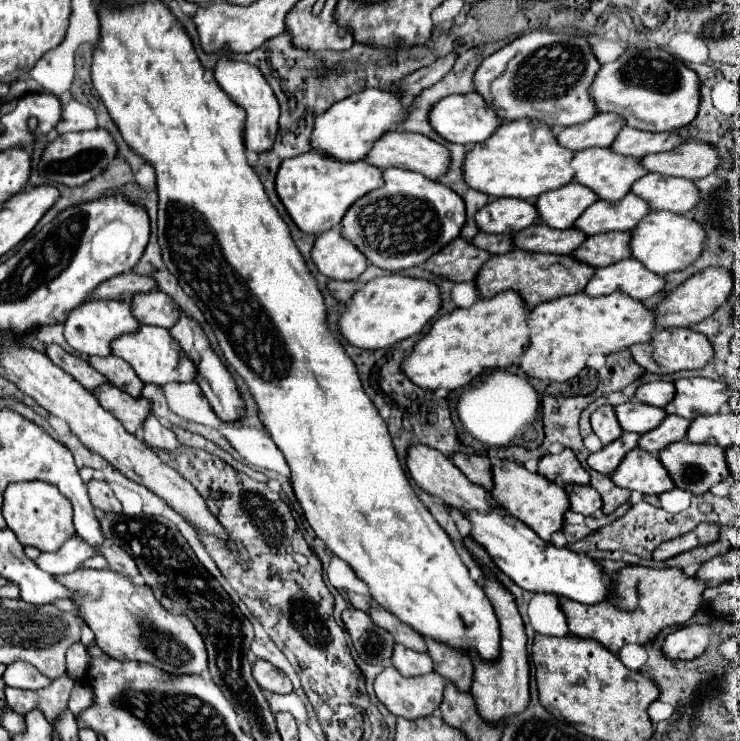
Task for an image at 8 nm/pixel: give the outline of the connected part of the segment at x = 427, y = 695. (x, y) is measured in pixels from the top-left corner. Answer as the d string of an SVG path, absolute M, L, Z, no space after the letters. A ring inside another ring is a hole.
M394 666L384 668L374 682L374 690L378 700L394 714L394 716L402 716L408 720L416 720L416 718L424 718L430 716L438 710L440 702L442 702L442 690L444 690L446 680L442 676L438 676L438 672L430 672L424 676L414 676L414 678L406 678L402 676Z

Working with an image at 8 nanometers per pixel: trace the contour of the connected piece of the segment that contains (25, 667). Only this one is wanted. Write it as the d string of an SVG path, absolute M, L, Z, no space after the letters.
M26 662L10 664L2 678L6 686L20 688L20 690L40 690L44 688L44 684L46 686L50 684L48 678L44 678L32 664L26 664Z

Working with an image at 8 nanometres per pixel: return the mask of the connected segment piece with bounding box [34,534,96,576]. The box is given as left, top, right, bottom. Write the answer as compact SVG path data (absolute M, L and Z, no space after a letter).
M74 534L70 540L66 540L62 544L60 550L56 552L46 552L40 554L34 562L46 570L52 576L60 576L60 574L68 574L74 572L80 564L84 564L88 558L92 558L96 552L96 548L92 544L88 544L86 540L82 540L78 534Z

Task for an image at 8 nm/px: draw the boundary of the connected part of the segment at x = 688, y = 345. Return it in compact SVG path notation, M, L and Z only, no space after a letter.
M662 328L654 334L654 340L650 344L636 344L634 348L630 348L634 360L646 368L648 372L654 374L672 374L672 372L680 372L680 370L696 370L696 368L704 368L708 364L710 358L714 358L714 348L710 344L710 340L698 332L694 332L692 328Z

